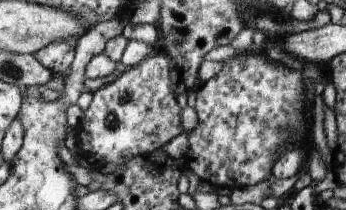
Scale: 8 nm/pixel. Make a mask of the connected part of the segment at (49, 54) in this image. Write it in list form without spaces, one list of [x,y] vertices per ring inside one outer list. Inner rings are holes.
[[[62,38],[38,50],[33,56],[55,77],[66,77],[71,72],[71,64],[75,57],[77,38]]]

